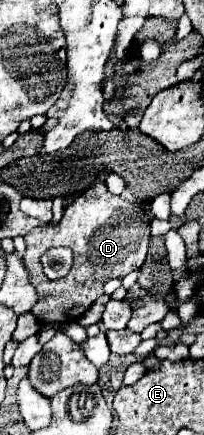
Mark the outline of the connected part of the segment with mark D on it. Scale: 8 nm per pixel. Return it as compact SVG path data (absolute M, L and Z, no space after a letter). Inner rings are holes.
M97 183L65 207L59 223L39 225L29 231L29 235L25 235L25 243L25 267L29 269L31 283L37 289L37 303L31 313L39 323L73 323L95 299L103 295L107 279L121 279L143 265L149 245L149 215L139 203L129 203L123 197L113 195L105 183ZM61 245L73 251L73 267L65 279L49 281L41 267L41 255L51 247Z

